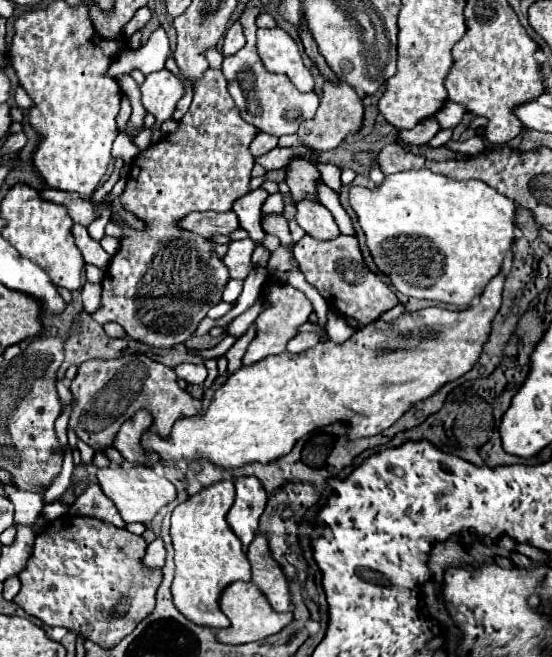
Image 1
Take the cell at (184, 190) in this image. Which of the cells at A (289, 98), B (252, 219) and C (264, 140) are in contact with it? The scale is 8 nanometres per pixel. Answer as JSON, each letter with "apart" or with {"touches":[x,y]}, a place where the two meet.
{"A":{"touches":[236,104]},"B":{"touches":[238,198]},"C":{"touches":[250,144]}}

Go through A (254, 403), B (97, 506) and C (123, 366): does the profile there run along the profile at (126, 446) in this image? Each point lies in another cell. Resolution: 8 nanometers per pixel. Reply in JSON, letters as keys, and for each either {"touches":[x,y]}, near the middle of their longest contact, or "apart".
{"A":{"touches":[146,448]},"B":"apart","C":{"touches":[132,418]}}

